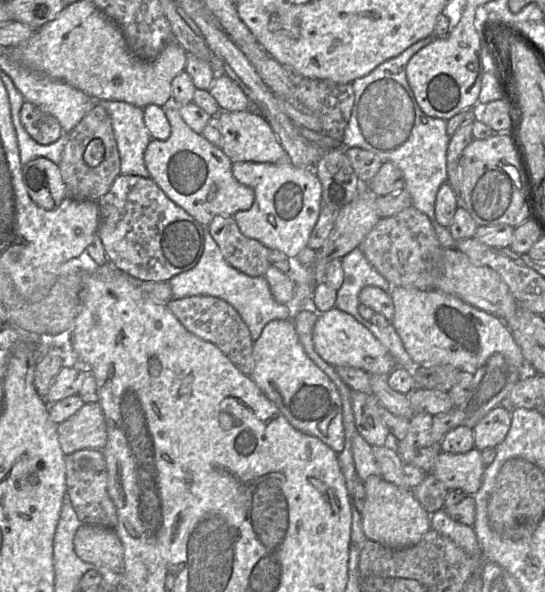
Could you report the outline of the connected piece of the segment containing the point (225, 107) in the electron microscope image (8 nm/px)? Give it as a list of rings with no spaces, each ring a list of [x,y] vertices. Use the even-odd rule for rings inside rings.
[[[217,74],[208,89],[220,111],[240,112],[251,108],[251,102],[241,87],[225,74]]]

